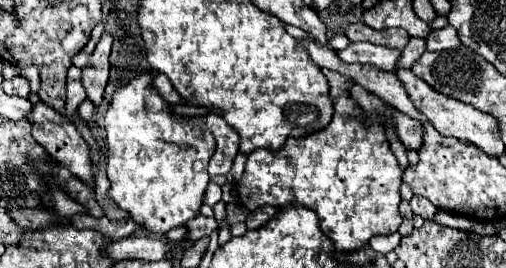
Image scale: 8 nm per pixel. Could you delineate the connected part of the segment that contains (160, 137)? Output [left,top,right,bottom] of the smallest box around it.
[105,74,215,236]

